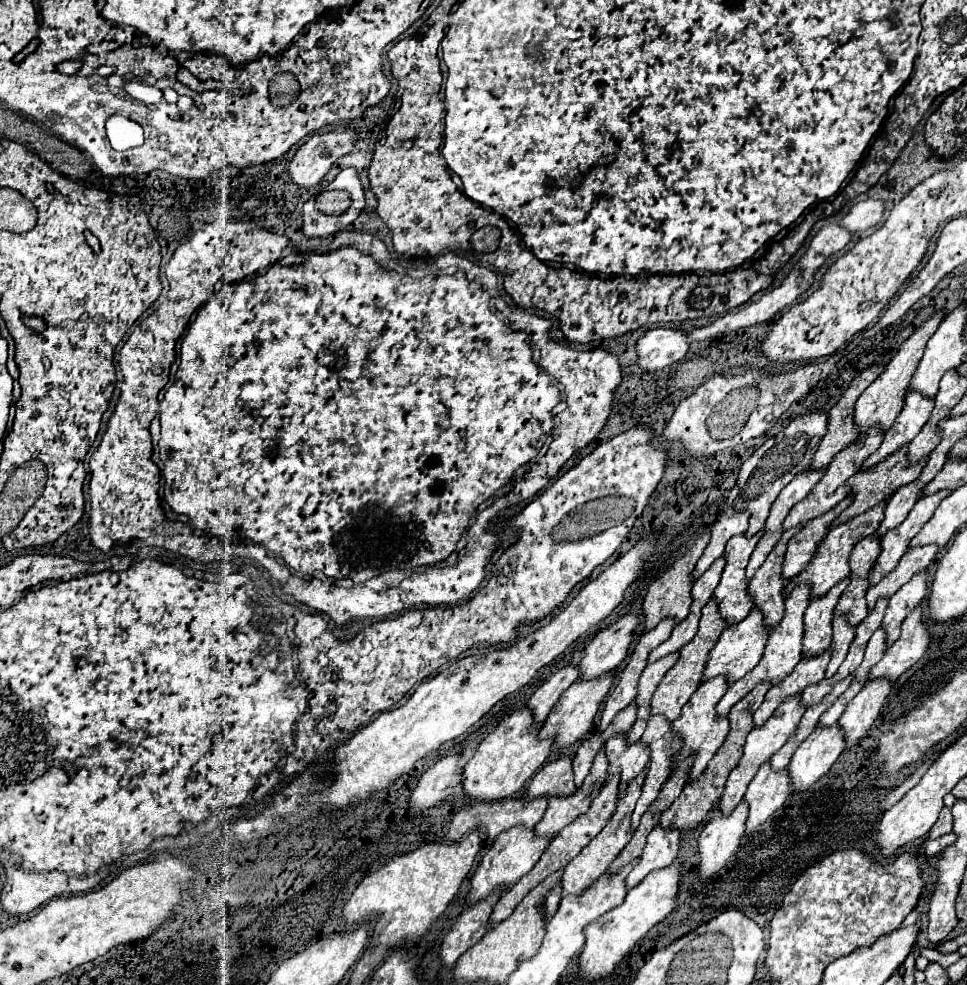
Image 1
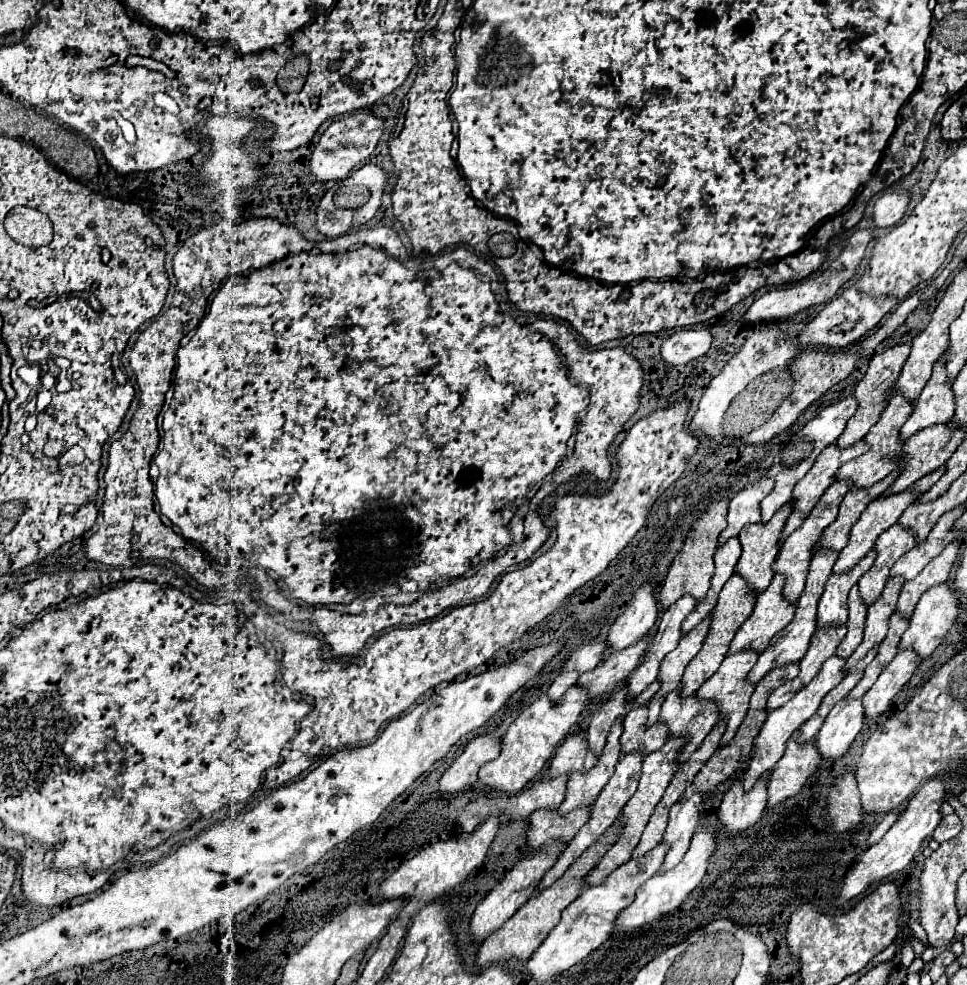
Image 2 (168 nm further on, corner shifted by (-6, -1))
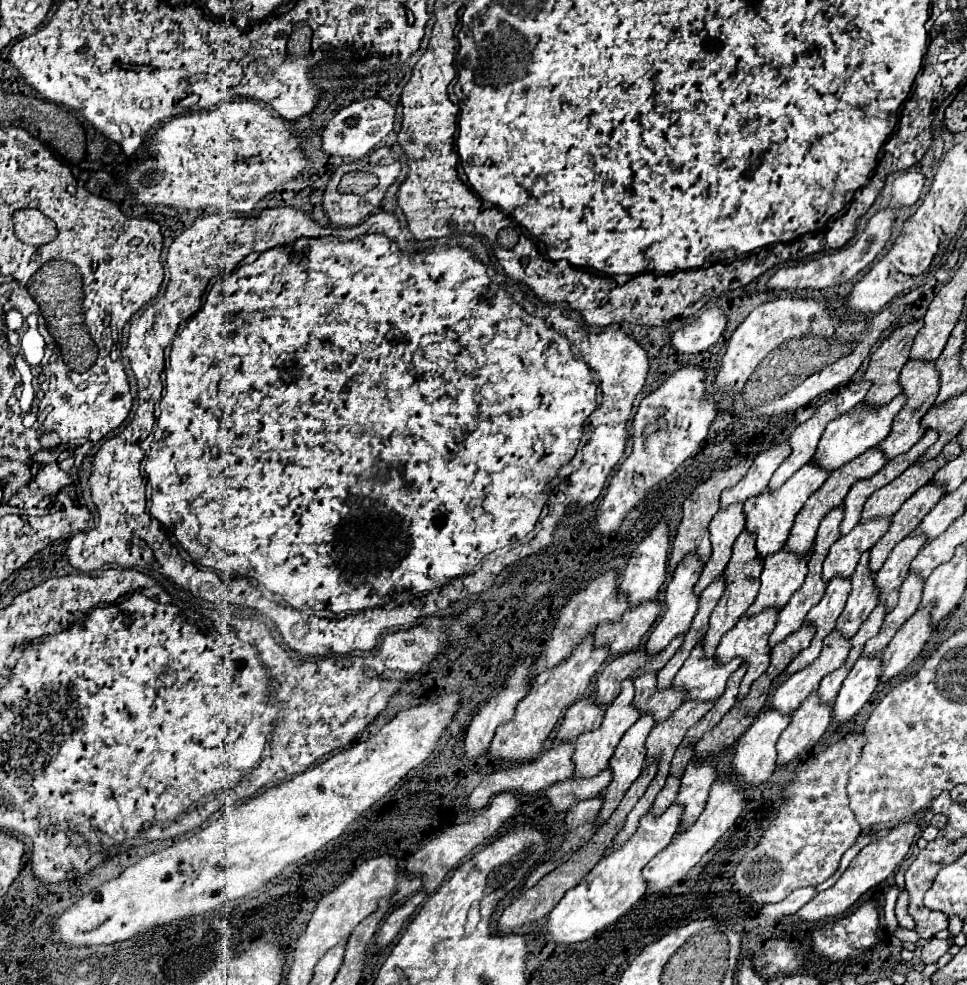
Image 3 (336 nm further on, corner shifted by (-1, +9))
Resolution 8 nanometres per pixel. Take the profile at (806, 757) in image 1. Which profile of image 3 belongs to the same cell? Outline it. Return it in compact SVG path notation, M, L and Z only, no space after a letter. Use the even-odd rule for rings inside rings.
M880 654L874 656L874 658L868 658L868 656L860 656L858 662L854 664L854 668L850 670L850 674L846 676L834 704L832 704L832 720L836 724L844 724L848 722L872 696L872 692L876 690L876 684L878 684L878 678L880 678Z

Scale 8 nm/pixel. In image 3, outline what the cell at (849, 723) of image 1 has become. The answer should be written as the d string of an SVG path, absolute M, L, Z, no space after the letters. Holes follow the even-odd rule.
M930 610L914 612L896 636L890 640L882 654L882 676L880 682L890 682L896 674L904 672L908 664L922 652L926 640L930 638L932 624L930 624Z

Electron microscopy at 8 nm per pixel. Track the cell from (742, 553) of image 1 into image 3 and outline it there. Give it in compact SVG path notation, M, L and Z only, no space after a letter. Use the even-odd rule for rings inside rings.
M806 464L804 468L800 468L800 472L796 472L792 478L788 478L784 482L784 486L776 492L764 490L764 494L758 494L754 498L748 498L744 502L744 516L746 516L746 532L756 536L756 552L758 558L764 560L768 554L778 552L780 548L784 548L788 532L792 528L792 522L796 518L796 514L800 512L800 508L804 506L804 502L810 498L812 492L816 492L824 480L828 478L830 472L818 468L816 464Z

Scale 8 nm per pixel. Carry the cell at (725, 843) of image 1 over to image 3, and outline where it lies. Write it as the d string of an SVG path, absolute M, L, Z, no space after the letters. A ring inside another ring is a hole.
M766 710L766 712L760 712L754 724L740 736L736 744L736 754L732 758L732 770L744 790L748 786L760 786L772 776L776 768L776 742L788 724L790 724L790 716L784 716L774 710Z

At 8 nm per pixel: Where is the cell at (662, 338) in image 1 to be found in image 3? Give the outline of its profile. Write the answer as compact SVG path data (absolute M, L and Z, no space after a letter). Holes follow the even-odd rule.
M704 310L702 316L672 336L672 346L678 352L702 352L718 342L726 328L726 316L722 310Z

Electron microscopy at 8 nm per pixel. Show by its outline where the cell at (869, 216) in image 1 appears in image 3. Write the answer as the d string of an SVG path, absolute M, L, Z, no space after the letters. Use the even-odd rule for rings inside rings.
M904 172L892 182L892 198L900 206L912 206L924 186L924 174L922 172Z

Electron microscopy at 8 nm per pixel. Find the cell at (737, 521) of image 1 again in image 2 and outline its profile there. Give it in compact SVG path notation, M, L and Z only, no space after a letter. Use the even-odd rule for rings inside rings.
M759 478L755 484L749 484L747 488L743 488L729 504L729 512L727 512L727 528L723 530L719 544L727 542L729 538L737 536L741 532L741 528L749 522L759 522L761 520L761 500L773 490L775 480L773 478Z

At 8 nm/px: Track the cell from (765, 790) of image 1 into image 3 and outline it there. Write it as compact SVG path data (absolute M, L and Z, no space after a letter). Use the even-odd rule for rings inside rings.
M812 692L800 708L792 714L788 728L782 732L778 740L778 766L786 766L788 762L798 760L802 754L810 752L820 736L826 732L832 718L832 708L828 704L820 704L818 694Z

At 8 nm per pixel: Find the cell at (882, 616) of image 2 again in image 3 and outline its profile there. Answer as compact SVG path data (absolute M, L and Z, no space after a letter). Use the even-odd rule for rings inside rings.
M920 536L904 538L902 542L894 546L888 560L880 568L880 572L874 576L874 584L878 588L878 602L886 606L886 612L892 612L896 608L900 584L908 576L910 562L914 560L914 556L920 552L922 546L924 546L924 538Z

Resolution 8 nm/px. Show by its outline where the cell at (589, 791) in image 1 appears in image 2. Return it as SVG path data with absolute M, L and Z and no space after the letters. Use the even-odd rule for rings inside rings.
M617 718L611 726L611 732L607 736L607 744L605 744L597 764L585 774L575 772L569 776L567 796L565 796L563 804L559 806L559 814L567 814L567 812L575 810L577 806L591 804L597 798L597 794L603 790L603 786L613 776L615 764L621 756L621 742L619 742L621 734L623 734L623 718Z

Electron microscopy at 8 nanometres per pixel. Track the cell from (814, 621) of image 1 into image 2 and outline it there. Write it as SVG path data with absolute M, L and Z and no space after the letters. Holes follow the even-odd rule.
M869 550L863 560L859 560L849 572L845 574L831 574L825 592L819 600L817 624L819 626L837 626L847 622L847 596L849 590L859 582L859 578L873 566L877 558L875 550Z

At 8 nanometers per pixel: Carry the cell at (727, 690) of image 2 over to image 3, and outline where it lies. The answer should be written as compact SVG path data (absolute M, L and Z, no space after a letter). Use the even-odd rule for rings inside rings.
M768 608L768 610L764 610L764 612L760 612L760 614L752 616L752 618L740 618L738 624L736 624L730 632L726 632L726 634L722 636L722 640L720 640L720 646L718 646L716 656L714 656L718 664L730 662L730 660L734 660L734 658L742 658L742 662L748 666L748 672L744 674L744 678L742 678L742 682L740 682L740 690L738 690L736 702L740 702L740 700L748 694L752 682L754 682L754 680L768 668L768 664L770 664L768 636L770 636L772 630L774 630L776 616L778 616L778 610L776 610L776 608Z

